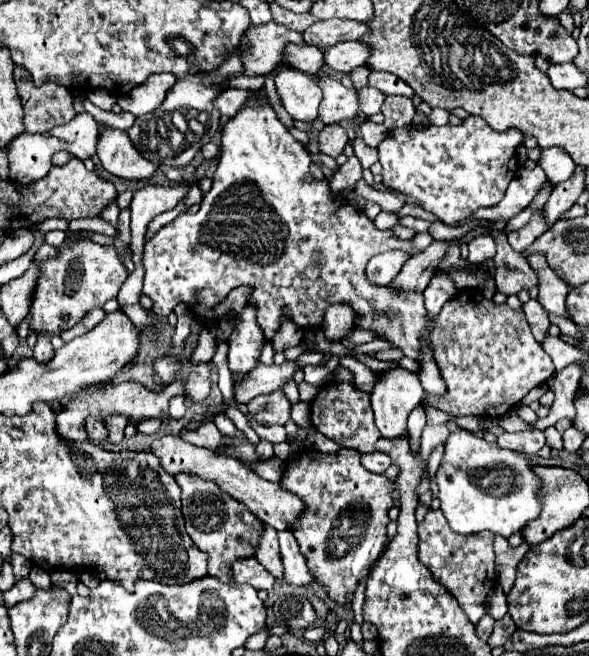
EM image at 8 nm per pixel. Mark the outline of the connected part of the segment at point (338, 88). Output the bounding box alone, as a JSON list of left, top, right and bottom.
[318,77,360,125]

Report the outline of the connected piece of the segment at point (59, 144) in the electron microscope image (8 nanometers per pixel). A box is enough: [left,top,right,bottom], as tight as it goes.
[8,113,98,183]

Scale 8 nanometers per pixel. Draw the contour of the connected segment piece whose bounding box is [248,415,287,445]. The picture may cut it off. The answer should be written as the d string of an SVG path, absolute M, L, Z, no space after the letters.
M248 415L248 419L250 419L250 425L254 427L254 431L260 433L260 437L264 437L264 439L272 439L274 445L287 440L287 433L284 426L274 425L270 427L262 427L262 425L258 425L250 415Z

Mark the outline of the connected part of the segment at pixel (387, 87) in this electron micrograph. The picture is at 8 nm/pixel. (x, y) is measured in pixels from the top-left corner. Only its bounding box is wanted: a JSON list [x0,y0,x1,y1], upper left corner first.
[370,71,416,99]

